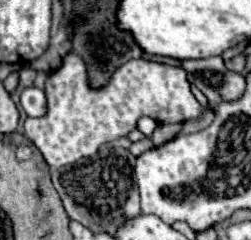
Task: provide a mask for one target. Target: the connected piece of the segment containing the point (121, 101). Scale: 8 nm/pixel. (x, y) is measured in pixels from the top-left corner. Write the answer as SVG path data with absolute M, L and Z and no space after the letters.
M68 52L60 68L46 72L44 94L46 114L38 118L28 116L24 120L24 136L36 144L52 168L94 156L102 144L128 136L144 116L154 118L158 124L174 124L202 114L202 106L194 98L182 68L154 64L144 58L132 59L118 68L106 88L90 90L86 84L86 66L74 52Z

